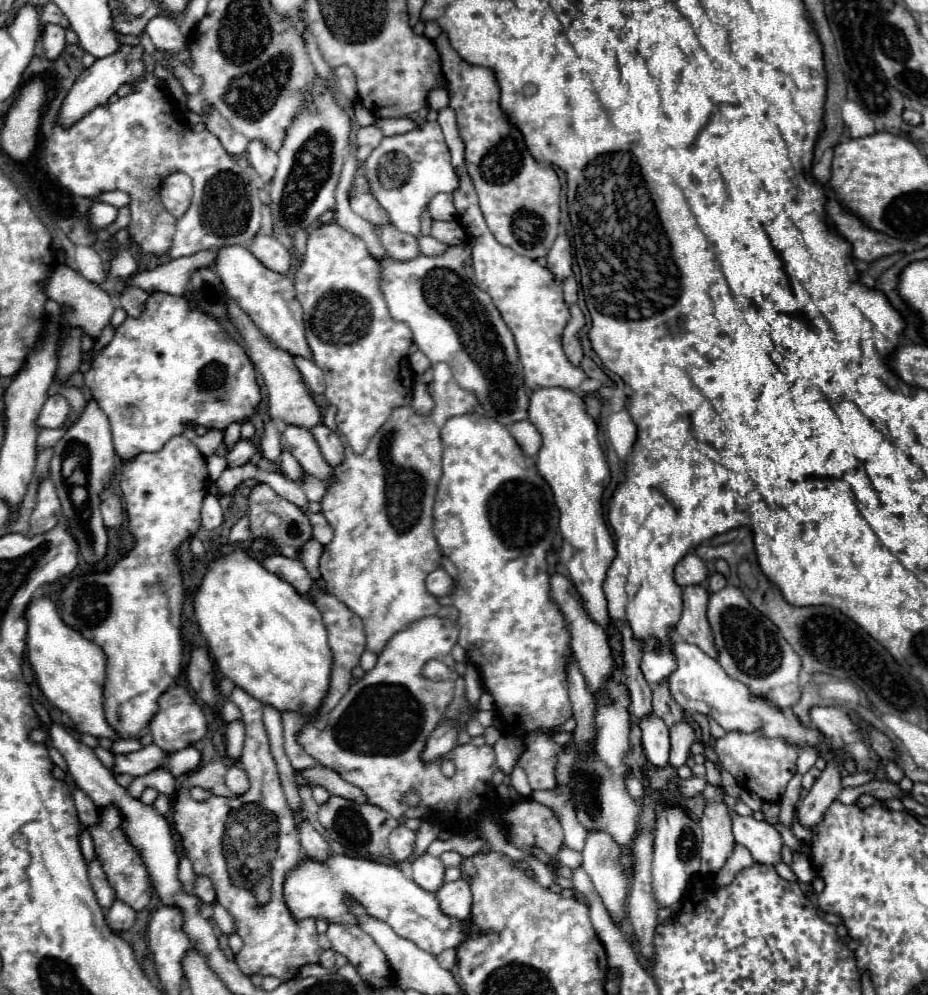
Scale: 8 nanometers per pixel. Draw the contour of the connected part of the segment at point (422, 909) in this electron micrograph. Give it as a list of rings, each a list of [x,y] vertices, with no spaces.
[[[328,854],[326,860],[318,862],[304,856],[298,866],[286,872],[284,878],[284,902],[296,920],[326,920],[330,924],[358,924],[358,918],[350,912],[350,902],[366,908],[366,914],[384,920],[396,934],[412,940],[422,950],[438,956],[446,948],[456,948],[468,934],[466,922],[454,922],[438,910],[434,894],[422,890],[410,880],[396,864],[384,864],[370,858]]]

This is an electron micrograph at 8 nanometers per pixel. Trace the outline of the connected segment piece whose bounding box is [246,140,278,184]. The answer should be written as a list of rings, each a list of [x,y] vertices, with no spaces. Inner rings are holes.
[[[250,142],[248,150],[246,150],[248,162],[254,166],[254,170],[258,172],[258,176],[262,178],[262,182],[270,182],[276,166],[278,166],[278,156],[272,150],[266,150],[266,146],[262,146],[262,142]]]

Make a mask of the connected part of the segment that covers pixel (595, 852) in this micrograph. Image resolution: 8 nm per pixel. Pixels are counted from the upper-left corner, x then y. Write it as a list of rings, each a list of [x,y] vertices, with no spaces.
[[[588,834],[582,858],[582,868],[592,878],[606,912],[620,924],[628,896],[628,878],[622,874],[622,866],[618,866],[618,846],[606,834]]]

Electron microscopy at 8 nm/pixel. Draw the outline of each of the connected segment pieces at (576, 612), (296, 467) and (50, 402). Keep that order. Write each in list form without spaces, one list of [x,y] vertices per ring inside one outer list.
[[[550,574],[550,600],[560,608],[560,612],[564,614],[564,620],[568,624],[568,632],[570,632],[570,648],[572,648],[572,654],[574,658],[578,660],[578,666],[588,682],[588,688],[590,692],[598,692],[598,688],[602,686],[604,678],[610,674],[612,670],[612,650],[608,646],[608,638],[604,634],[604,628],[594,624],[584,608],[582,608],[582,602],[578,598],[578,592],[574,590],[572,582],[562,576],[562,574]]]
[[[282,450],[282,454],[280,454],[280,468],[282,468],[282,472],[288,476],[288,478],[292,478],[292,480],[300,480],[302,478],[302,468],[300,468],[300,464],[296,462],[296,458],[288,452],[288,450]]]
[[[54,394],[46,400],[40,412],[40,418],[38,418],[38,426],[40,428],[62,428],[68,414],[70,414],[70,402],[64,396]]]

